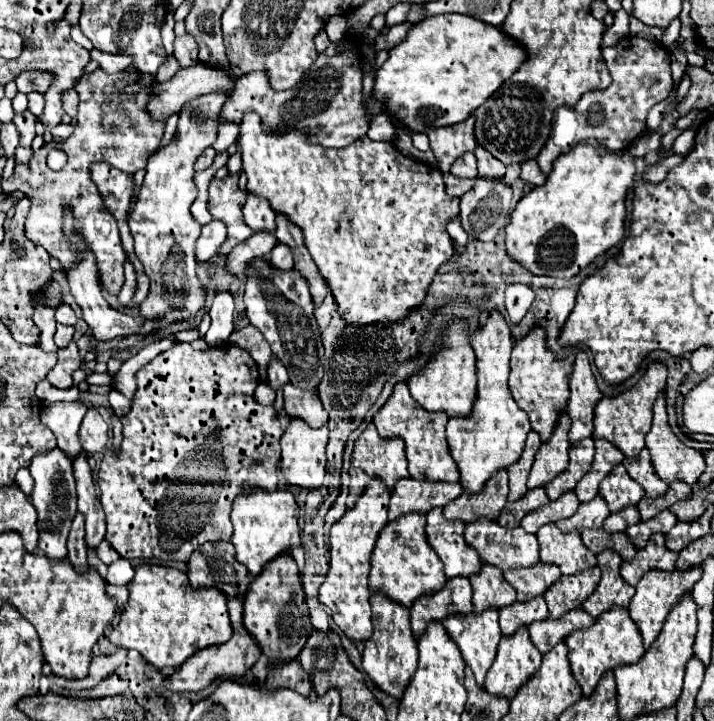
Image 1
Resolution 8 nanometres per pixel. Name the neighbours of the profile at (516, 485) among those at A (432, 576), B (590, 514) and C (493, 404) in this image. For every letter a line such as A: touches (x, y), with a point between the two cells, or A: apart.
A: apart
B: apart
C: touches (522, 451)

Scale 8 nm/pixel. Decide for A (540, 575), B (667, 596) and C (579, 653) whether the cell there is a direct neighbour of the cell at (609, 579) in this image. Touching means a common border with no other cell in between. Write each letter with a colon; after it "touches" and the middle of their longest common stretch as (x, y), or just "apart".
A: apart
B: touches (631, 597)
C: touches (609, 609)

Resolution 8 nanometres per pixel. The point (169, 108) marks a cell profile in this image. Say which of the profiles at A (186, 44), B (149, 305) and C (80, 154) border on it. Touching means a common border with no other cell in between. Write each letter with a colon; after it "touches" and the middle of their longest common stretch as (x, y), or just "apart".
A: touches (190, 66)
B: touches (202, 94)
C: touches (146, 106)

